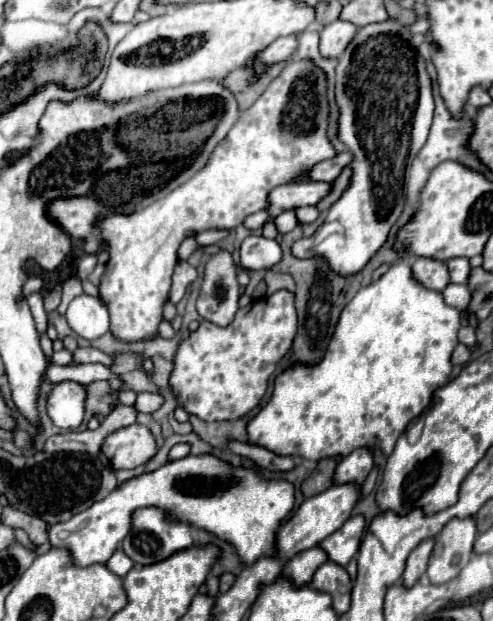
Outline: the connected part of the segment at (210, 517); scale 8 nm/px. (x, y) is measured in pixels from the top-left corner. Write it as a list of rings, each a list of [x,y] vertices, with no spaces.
[[[212,454],[186,456],[152,474],[124,482],[104,500],[92,504],[72,520],[54,524],[48,530],[50,546],[68,550],[74,566],[106,564],[122,538],[130,532],[130,514],[142,506],[164,508],[170,520],[204,528],[214,536],[232,542],[240,560],[252,564],[258,556],[274,554],[276,530],[294,506],[294,486],[286,480],[262,480],[252,470],[230,468]]]

